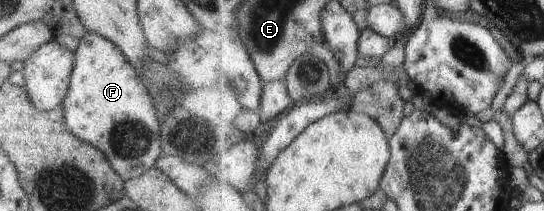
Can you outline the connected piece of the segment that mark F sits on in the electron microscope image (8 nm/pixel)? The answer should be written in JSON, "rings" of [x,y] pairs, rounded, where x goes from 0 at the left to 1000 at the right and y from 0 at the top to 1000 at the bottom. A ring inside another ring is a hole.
{"rings":[[[158,152],[149,175],[134,261],[134,327],[123,445],[112,488],[123,616],[149,673],[156,668],[162,687],[182,706],[200,763],[204,801],[215,820],[217,839],[222,839],[226,863],[256,839],[259,820],[283,791],[289,744],[298,735],[294,716],[296,578],[285,536],[281,479],[270,441],[267,398],[222,261],[222,242],[204,194],[175,156]]]}

